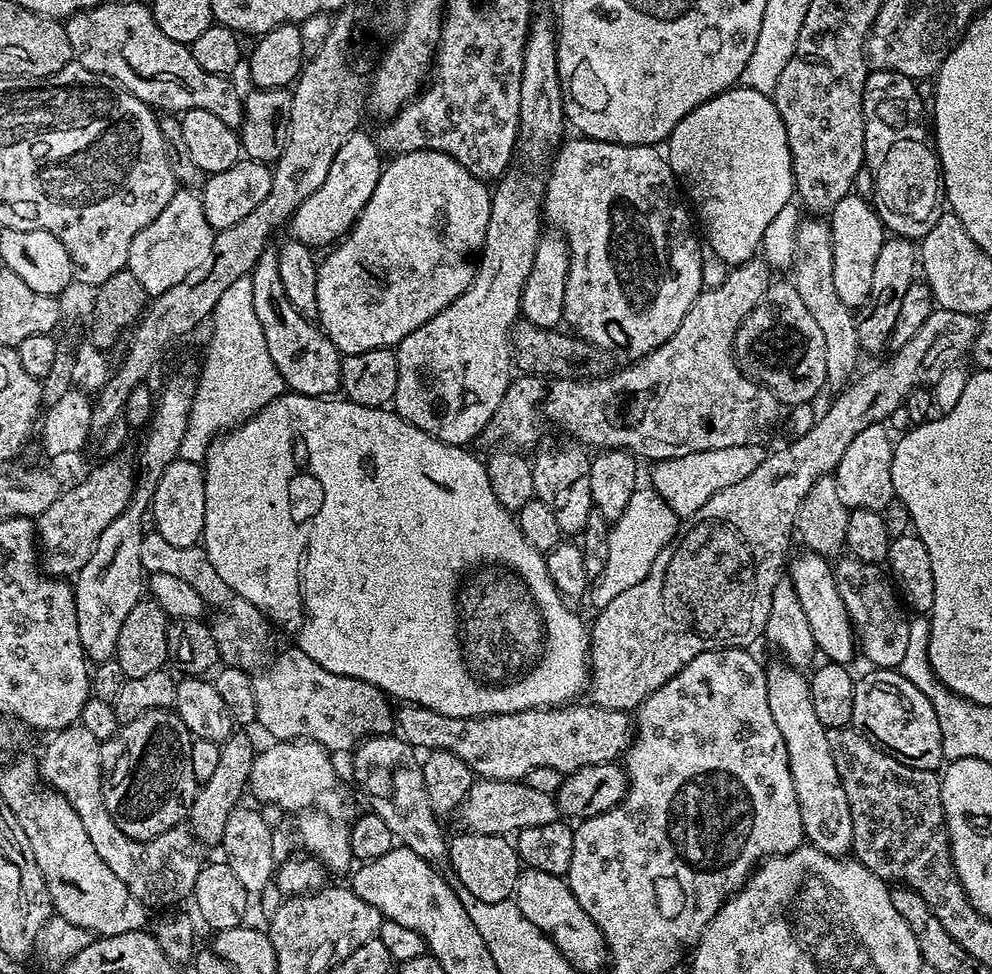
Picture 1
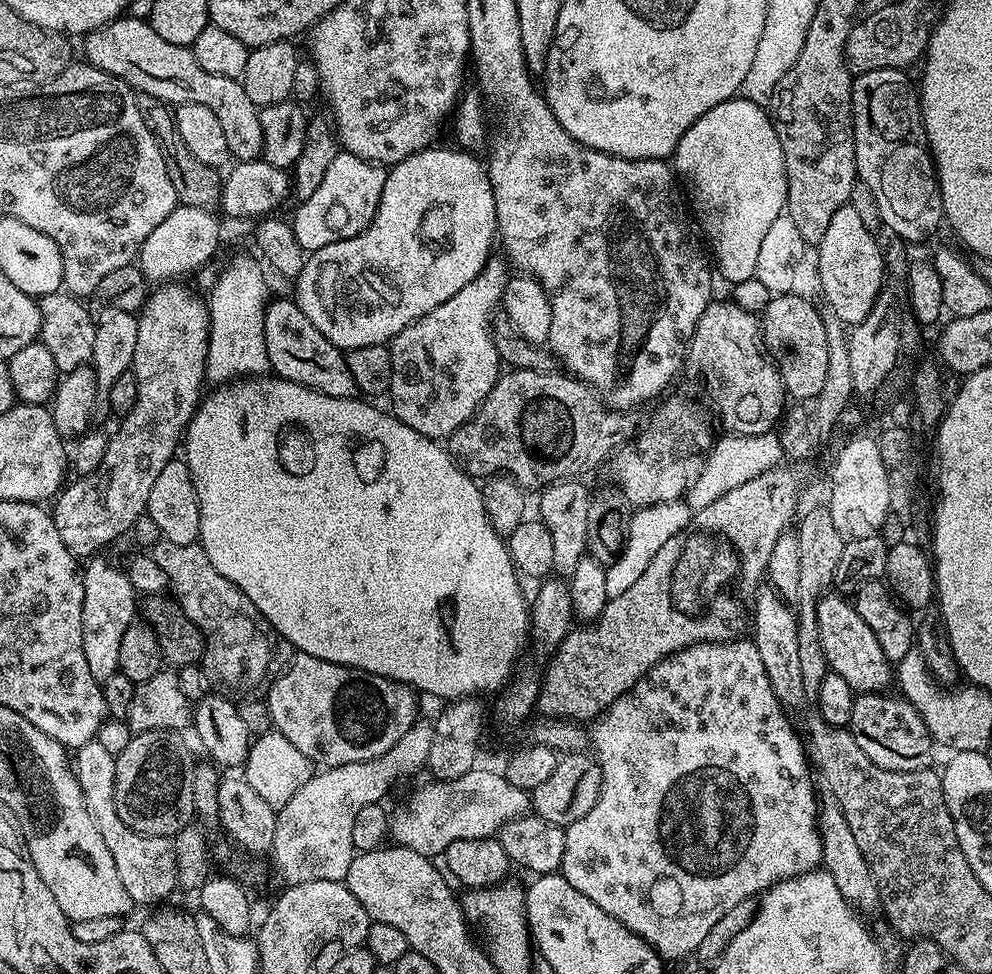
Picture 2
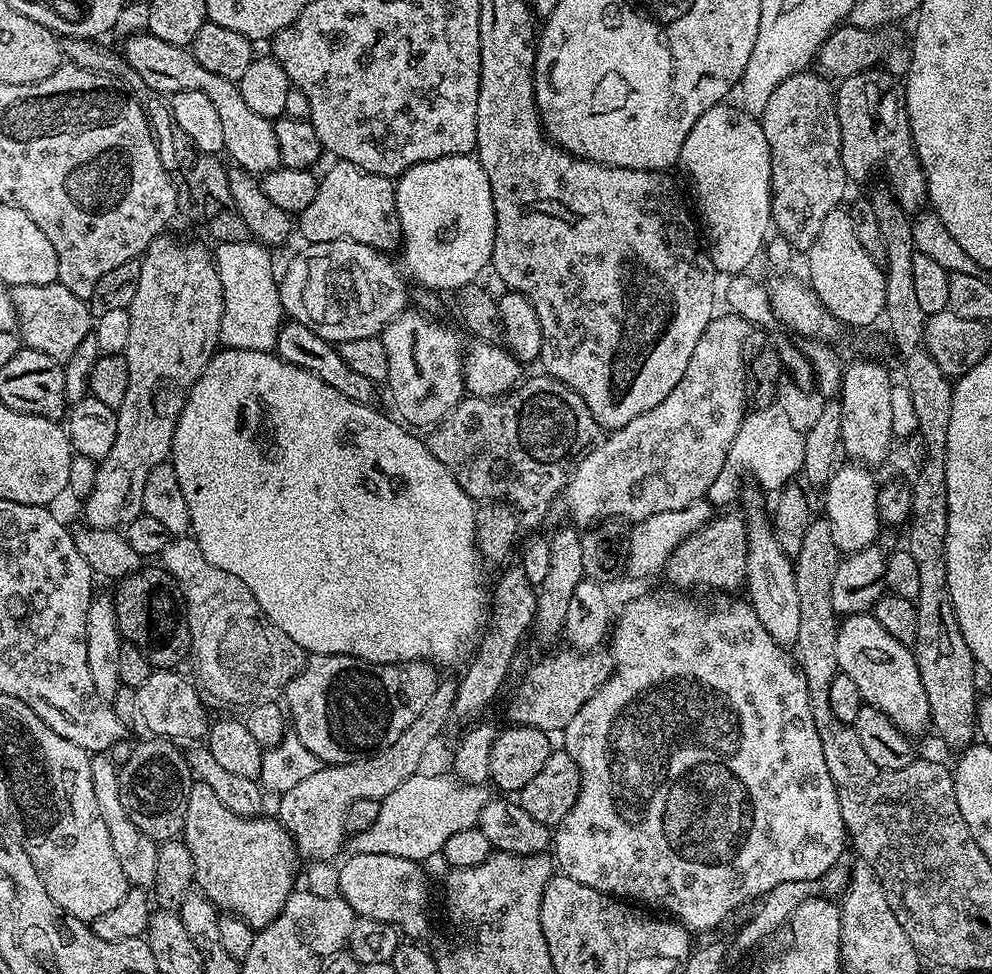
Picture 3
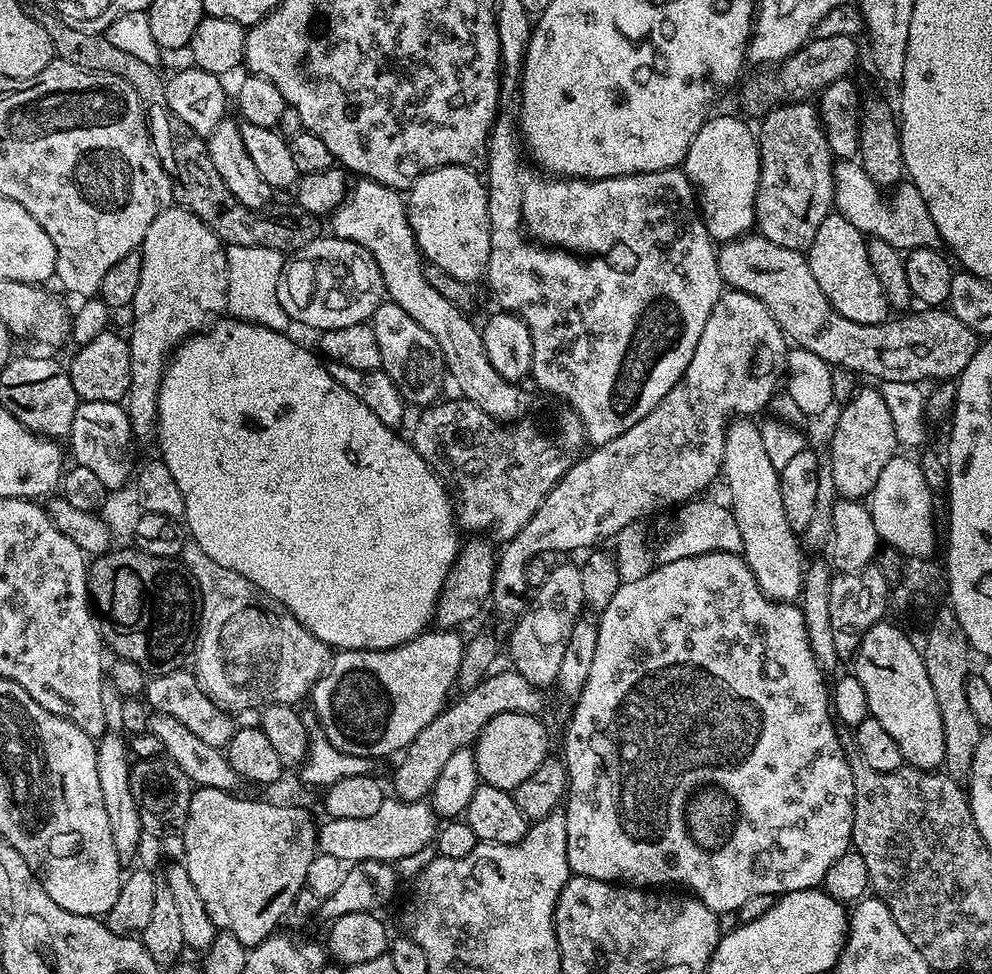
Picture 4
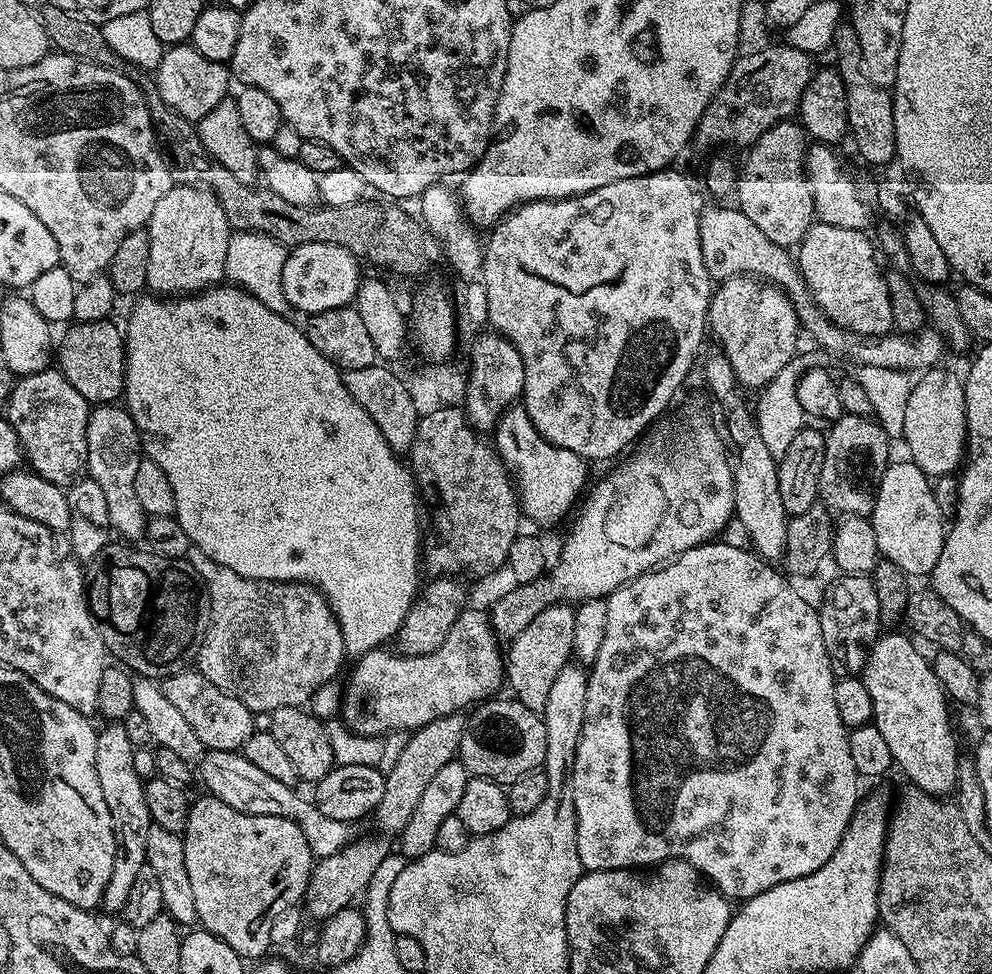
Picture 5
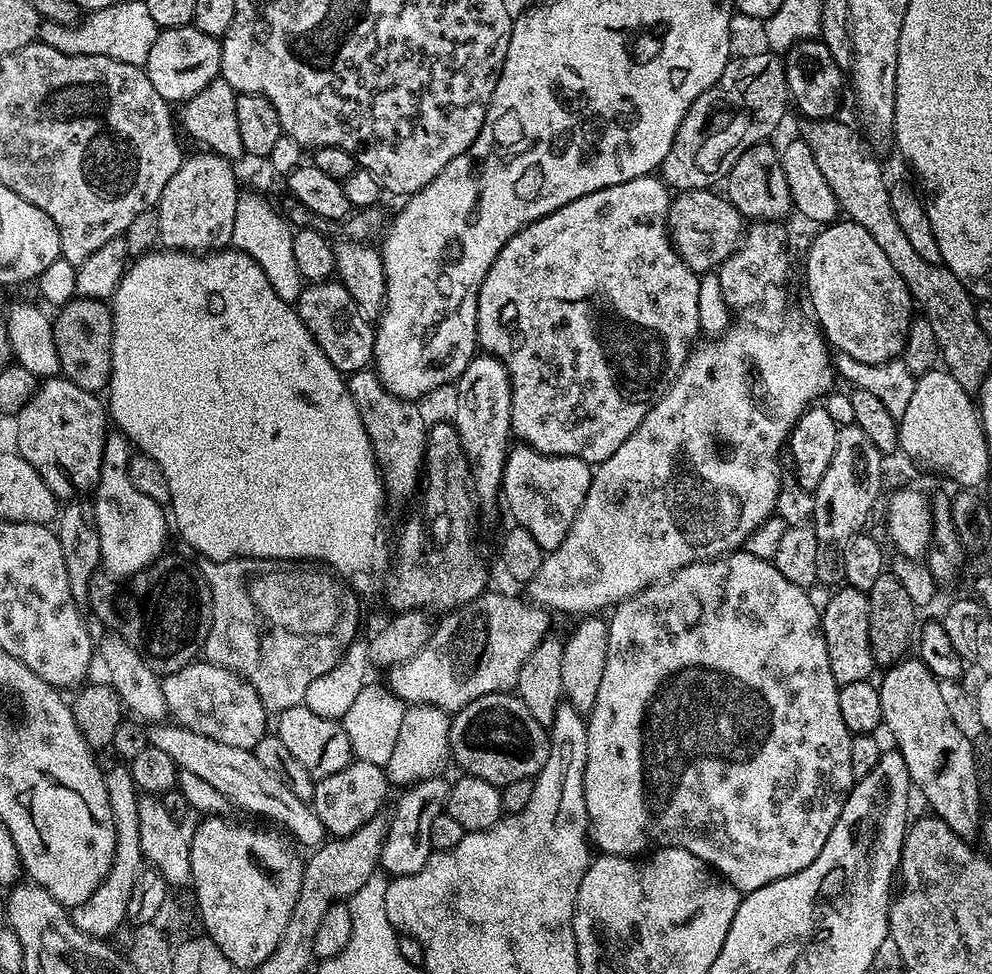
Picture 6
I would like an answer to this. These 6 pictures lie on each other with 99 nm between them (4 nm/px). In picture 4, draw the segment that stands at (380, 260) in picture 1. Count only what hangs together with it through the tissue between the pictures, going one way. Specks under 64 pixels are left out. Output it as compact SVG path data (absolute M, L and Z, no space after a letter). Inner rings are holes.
M458 164L431 168L412 184L406 196L406 207L423 259L442 266L442 270L454 278L476 282L488 270L492 224L488 220L485 181L472 172L475 171L471 167ZM331 234L321 235L305 248L291 253L285 259L278 282L278 302L282 310L286 310L297 325L317 328L320 334L342 326L369 323L374 310L385 300L384 279L374 258L362 246Z

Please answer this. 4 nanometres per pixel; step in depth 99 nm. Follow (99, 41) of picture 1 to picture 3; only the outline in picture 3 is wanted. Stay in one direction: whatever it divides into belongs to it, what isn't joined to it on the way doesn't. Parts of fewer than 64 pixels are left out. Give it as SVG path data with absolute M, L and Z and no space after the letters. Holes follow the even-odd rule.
M151 34L129 36L123 41L122 55L134 70L138 70L138 78L146 82L148 88L161 94L198 90L214 102L214 110L218 110L218 118L222 118L222 138L224 152L233 160L237 169L253 174L275 172L281 167L276 125L273 121L262 118L262 114L254 114L250 106L242 99L239 83L235 80L221 78L218 74L210 74L206 66L196 61L188 48L179 48L170 42L162 42L162 38Z

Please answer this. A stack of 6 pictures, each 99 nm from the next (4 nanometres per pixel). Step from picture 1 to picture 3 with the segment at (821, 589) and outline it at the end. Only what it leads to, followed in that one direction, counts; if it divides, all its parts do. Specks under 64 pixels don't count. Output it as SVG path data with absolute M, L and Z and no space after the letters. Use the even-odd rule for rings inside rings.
M859 612L857 616L845 616L840 620L838 666L846 674L846 678L852 679L854 686L858 686L858 694L862 694L865 705L882 710L882 714L886 714L886 718L890 718L890 722L894 722L898 730L913 738L919 738L924 731L929 731L932 723L930 702L926 702L926 686L922 686L922 674L918 674L916 655L909 645L898 642L894 634L889 634L874 614Z

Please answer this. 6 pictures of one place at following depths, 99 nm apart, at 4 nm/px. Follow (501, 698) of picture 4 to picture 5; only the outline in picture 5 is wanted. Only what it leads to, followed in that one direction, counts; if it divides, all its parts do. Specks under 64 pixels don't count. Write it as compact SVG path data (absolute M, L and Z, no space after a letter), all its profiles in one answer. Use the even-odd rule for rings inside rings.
M460 714L437 716L434 722L415 729L407 737L398 763L384 778L384 793L378 809L382 831L393 834L404 831L406 822L410 822L414 810L418 810L418 802L421 801L427 784L433 780L434 774L438 774L438 770L442 770L442 766L446 766L451 760L457 759L465 723L465 717Z

